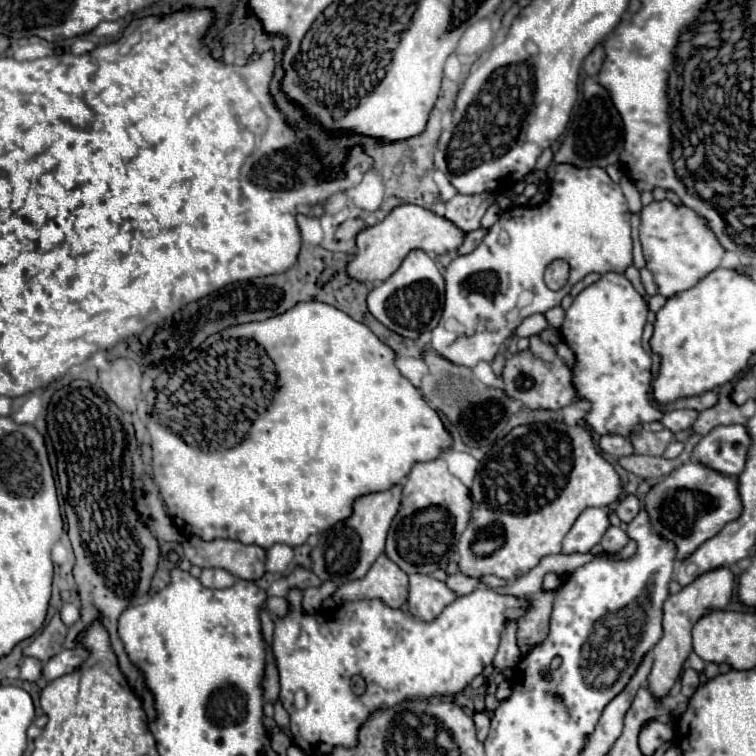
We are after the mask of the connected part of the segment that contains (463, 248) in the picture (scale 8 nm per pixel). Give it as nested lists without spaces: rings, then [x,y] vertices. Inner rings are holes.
[[[478,227],[478,229],[470,231],[470,233],[466,233],[466,239],[464,239],[464,243],[460,245],[458,253],[460,253],[460,255],[472,253],[472,251],[480,245],[480,241],[484,239],[484,235],[486,235],[486,233],[488,233],[488,229],[484,229],[484,227]]]

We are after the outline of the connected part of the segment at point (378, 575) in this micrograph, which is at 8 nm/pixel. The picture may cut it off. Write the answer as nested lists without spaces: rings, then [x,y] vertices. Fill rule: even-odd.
[[[380,555],[364,579],[340,585],[332,597],[338,605],[344,601],[380,599],[388,607],[400,609],[408,599],[408,575],[386,555]]]

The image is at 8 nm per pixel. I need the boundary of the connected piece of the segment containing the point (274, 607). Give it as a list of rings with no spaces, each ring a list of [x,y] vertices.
[[[268,597],[266,599],[266,609],[272,611],[276,617],[284,617],[290,609],[290,603],[286,597]]]

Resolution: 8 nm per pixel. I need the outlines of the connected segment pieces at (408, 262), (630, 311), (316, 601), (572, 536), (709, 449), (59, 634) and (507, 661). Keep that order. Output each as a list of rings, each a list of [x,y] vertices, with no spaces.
[[[410,251],[404,263],[398,267],[394,275],[386,281],[378,283],[368,293],[368,309],[370,313],[384,323],[388,329],[396,331],[402,337],[416,339],[426,331],[432,331],[444,309],[444,277],[438,271],[436,263],[424,251]]]
[[[606,273],[600,281],[582,289],[566,309],[560,331],[575,354],[572,385],[578,399],[590,403],[584,419],[598,435],[630,437],[636,427],[662,419],[662,411],[652,405],[652,359],[642,349],[646,315],[646,301],[620,273]]]
[[[324,583],[320,589],[316,589],[316,587],[306,589],[302,595],[302,611],[310,613],[310,615],[316,613],[318,607],[322,605],[322,601],[326,597],[330,597],[334,591],[336,591],[336,583]]]
[[[600,507],[586,509],[576,519],[576,523],[568,531],[568,535],[564,537],[562,553],[564,555],[588,553],[596,543],[600,543],[600,539],[606,533],[608,527],[610,527],[610,521],[608,521],[606,509],[600,509]]]
[[[744,425],[716,427],[694,447],[694,459],[726,475],[740,475],[752,439]]]
[[[54,615],[50,623],[42,629],[40,635],[32,639],[32,643],[24,649],[24,655],[36,657],[40,661],[48,661],[52,655],[56,655],[62,649],[64,637],[66,637],[66,625],[62,623],[60,615]]]
[[[508,623],[502,631],[500,647],[494,657],[494,669],[512,669],[520,661],[520,651],[516,647],[516,623]]]

